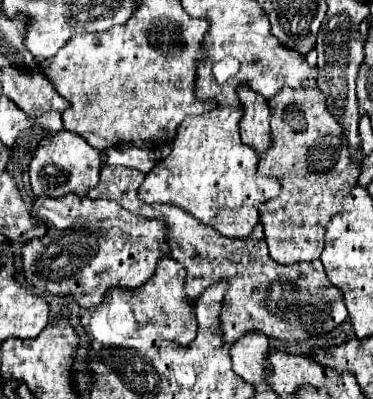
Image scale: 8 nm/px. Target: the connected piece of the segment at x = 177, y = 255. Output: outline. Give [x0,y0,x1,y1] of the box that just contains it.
[87,166,347,342]

